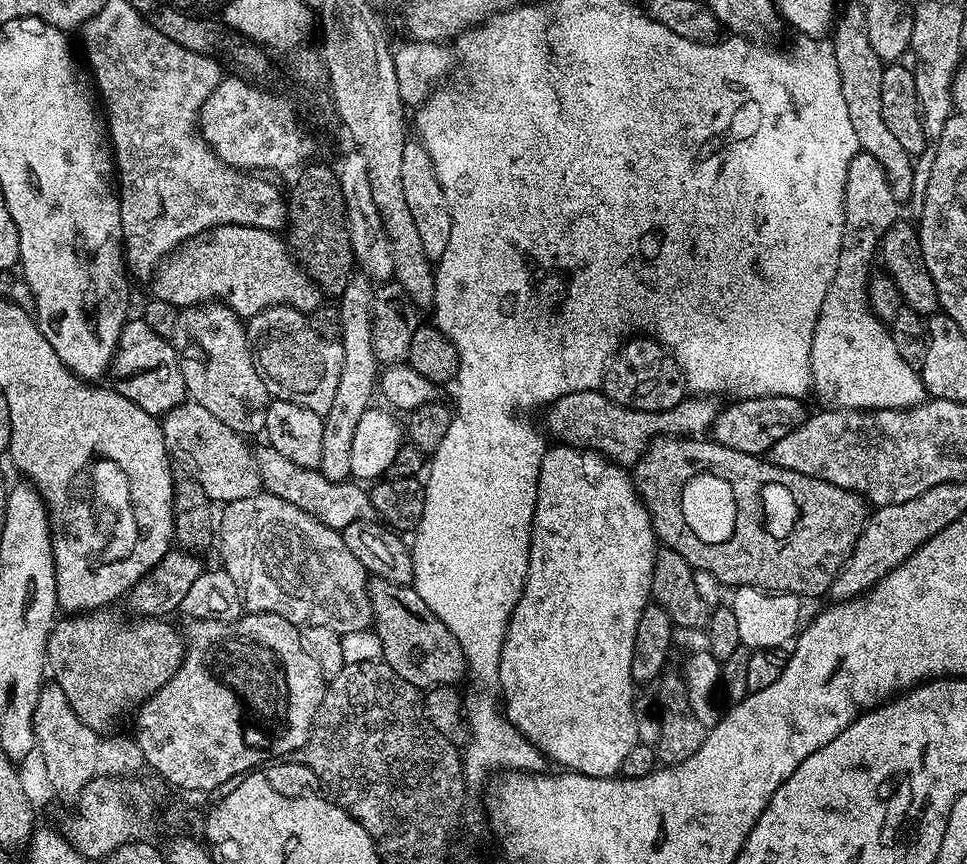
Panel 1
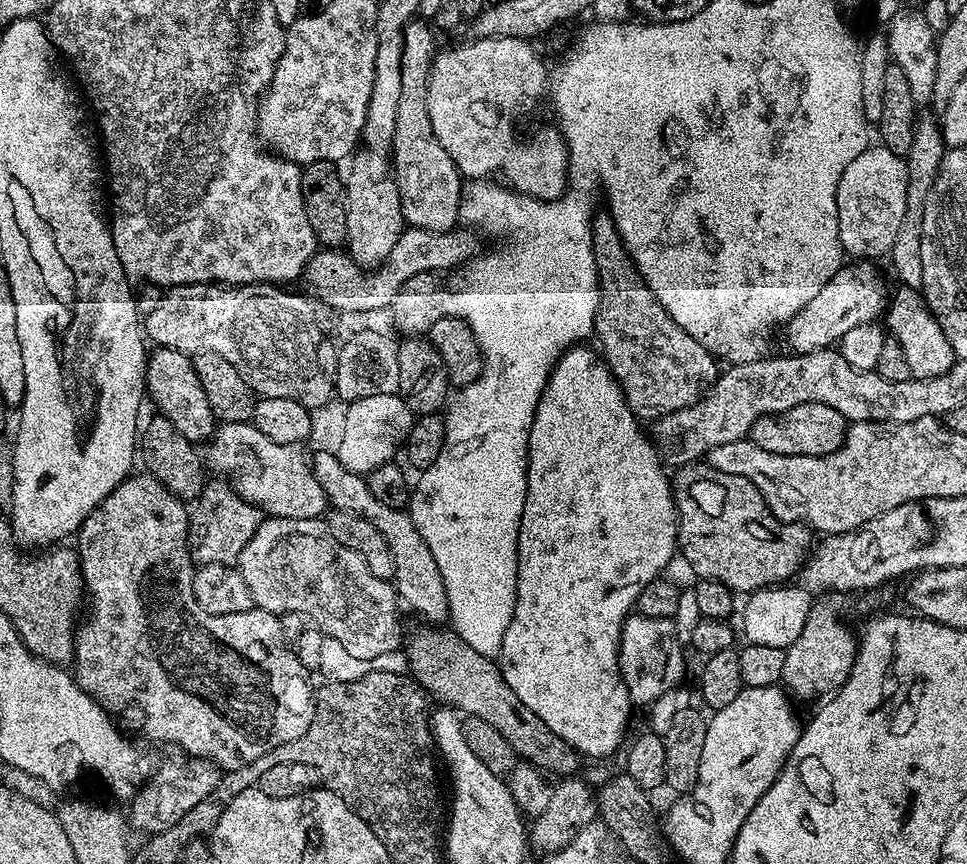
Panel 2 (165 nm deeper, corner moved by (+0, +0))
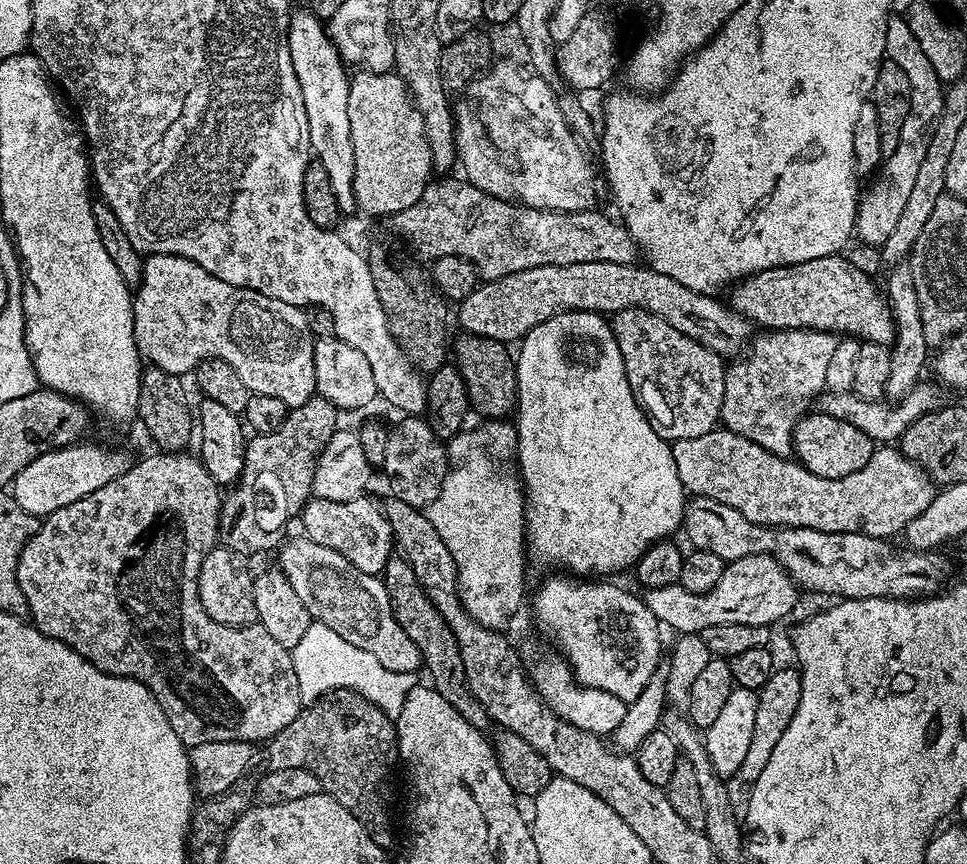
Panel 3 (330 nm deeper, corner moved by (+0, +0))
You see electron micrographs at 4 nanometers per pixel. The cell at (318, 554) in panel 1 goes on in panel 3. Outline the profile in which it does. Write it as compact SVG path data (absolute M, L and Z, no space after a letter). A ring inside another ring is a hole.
M303 534L297 536L297 540L290 541L291 539L289 539L279 549L278 567L286 574L290 586L294 586L298 598L302 598L302 606L306 606L313 621L330 626L330 630L342 634L342 638L346 638L346 642L350 642L356 648L366 650L366 654L370 654L377 664L386 666L386 670L395 673L419 673L422 668L420 651L414 642L410 642L410 638L406 638L406 630L402 630L402 626L398 626L383 579L380 576L362 574L362 570L358 570L358 566L346 562L346 558L342 558L342 554L338 554L338 550L330 550L330 546L318 546L318 542L308 539Z

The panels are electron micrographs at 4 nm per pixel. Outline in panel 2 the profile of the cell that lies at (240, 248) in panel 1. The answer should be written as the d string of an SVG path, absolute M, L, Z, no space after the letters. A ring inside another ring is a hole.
M411 226L405 227L394 250L390 250L388 257L377 268L371 270L359 268L347 251L318 250L308 259L302 280L303 283L308 283L309 290L307 291L319 303L334 306L341 314L376 312L379 308L387 309L391 305L394 294L398 294L398 290L402 290L402 286L410 282L414 274L423 272L440 274L443 273L443 268L456 270L477 255L477 233L472 230L460 231L431 232Z

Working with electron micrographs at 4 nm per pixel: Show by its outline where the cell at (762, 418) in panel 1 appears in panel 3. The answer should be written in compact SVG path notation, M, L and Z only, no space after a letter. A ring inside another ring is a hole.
M816 410L801 416L796 424L792 435L792 451L795 459L818 474L818 478L846 478L846 474L854 474L870 462L874 441L862 434L858 426L850 426L850 422L842 422L842 418L834 418Z

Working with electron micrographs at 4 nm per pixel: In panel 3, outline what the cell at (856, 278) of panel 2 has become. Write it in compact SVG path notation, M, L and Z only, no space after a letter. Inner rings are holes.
M574 262L574 266L534 266L530 270L518 270L518 274L506 274L506 278L481 283L465 300L459 301L458 308L460 308L460 324L464 327L461 329L467 335L494 338L505 342L523 340L526 333L534 330L534 326L563 312L615 314L627 308L641 308L650 314L658 314L658 318L670 322L674 330L682 330L686 338L694 338L694 342L714 350L714 354L725 358L739 357L753 339L753 321L739 316L730 306L725 303L723 305L715 300L716 298L715 295L707 292L690 290L682 286L682 282L674 282L674 278L669 278L667 274L658 274L658 270L641 266L639 263Z

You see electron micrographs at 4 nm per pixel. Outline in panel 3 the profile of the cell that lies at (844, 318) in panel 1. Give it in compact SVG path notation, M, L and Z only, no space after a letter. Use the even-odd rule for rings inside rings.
M903 15L895 16L891 17L890 23L884 28L884 51L887 59L902 66L910 82L912 93L906 122L902 122L902 134L898 134L898 146L894 146L894 154L884 157L871 181L873 184L865 192L863 189L856 206L855 235L861 236L866 243L873 246L884 244L886 238L890 238L890 233L894 231L894 226L902 215L902 209L906 207L906 202L910 199L918 170L922 167L926 150L930 146L930 138L934 134L936 120L942 114L944 105L944 91L941 83L933 74L929 59L926 58L918 38L914 38L907 19Z

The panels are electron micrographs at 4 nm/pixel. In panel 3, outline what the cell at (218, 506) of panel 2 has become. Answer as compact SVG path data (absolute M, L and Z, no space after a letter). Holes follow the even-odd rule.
M315 395L302 406L291 409L287 418L273 432L262 432L253 435L244 446L244 469L240 479L227 489L220 502L220 534L219 543L223 547L239 552L241 556L251 557L251 552L268 552L279 549L285 539L284 527L292 515L303 513L305 504L313 499L312 483L316 460L322 454L326 442L338 430L336 424L338 410L326 398Z

